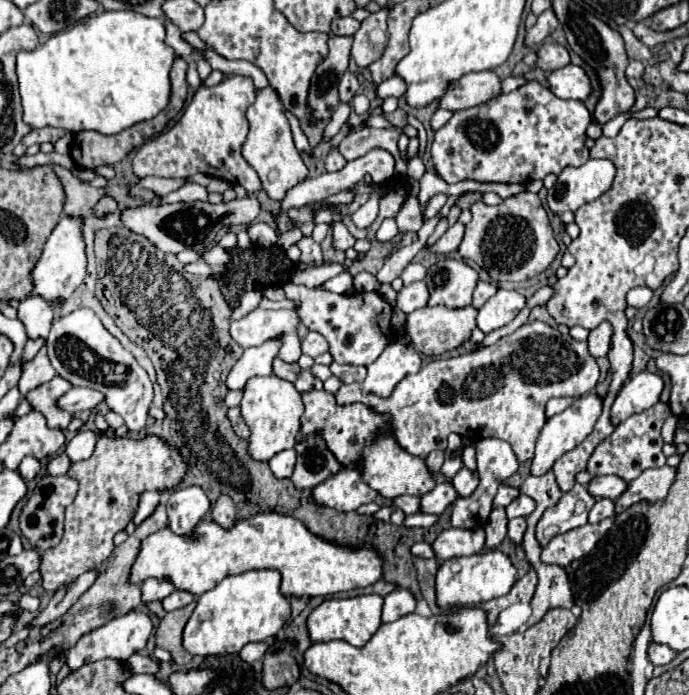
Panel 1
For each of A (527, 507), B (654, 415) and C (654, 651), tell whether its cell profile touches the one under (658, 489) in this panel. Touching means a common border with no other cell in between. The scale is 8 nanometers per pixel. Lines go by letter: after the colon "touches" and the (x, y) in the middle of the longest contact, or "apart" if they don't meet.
A: apart
B: touches (647, 469)
C: apart

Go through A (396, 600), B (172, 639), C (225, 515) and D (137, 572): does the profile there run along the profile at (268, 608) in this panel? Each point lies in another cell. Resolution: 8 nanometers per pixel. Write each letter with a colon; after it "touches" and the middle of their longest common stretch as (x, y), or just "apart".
A: apart
B: touches (184, 628)
C: apart
D: touches (248, 570)

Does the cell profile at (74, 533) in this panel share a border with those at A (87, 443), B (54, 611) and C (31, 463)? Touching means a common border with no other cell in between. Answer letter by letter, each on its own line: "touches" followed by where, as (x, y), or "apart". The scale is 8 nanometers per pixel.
A: touches (92, 452)
B: touches (76, 578)
C: apart

